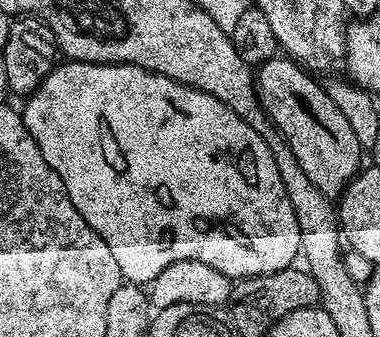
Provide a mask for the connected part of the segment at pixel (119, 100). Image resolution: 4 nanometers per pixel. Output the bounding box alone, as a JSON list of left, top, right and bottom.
[21,61,302,284]

